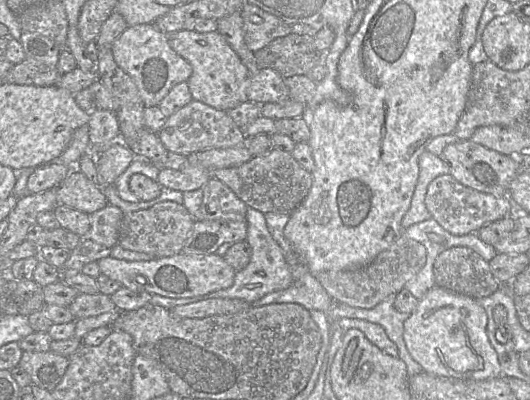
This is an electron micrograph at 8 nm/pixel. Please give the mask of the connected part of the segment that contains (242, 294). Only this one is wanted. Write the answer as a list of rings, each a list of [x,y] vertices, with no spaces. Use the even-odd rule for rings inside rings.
[[[247,207],[246,222],[247,235],[245,241],[251,247],[251,258],[244,269],[235,272],[233,284],[229,288],[188,298],[169,298],[158,294],[152,294],[150,304],[173,309],[176,306],[187,305],[211,298],[240,299],[252,303],[271,292],[284,290],[290,287],[293,283],[290,267],[286,262],[281,247],[268,230],[264,214],[256,209]]]

